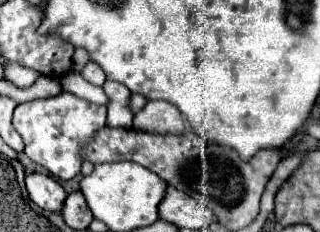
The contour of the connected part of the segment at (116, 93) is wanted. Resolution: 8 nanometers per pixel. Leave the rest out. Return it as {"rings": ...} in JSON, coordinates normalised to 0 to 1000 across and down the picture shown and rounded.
{"rings":[[[331,349],[319,366],[338,444],[338,547],[363,547],[363,556],[388,556],[388,547],[413,547],[413,504],[419,487],[406,478],[406,392],[394,375],[381,375],[381,358],[356,358],[356,349]]]}

